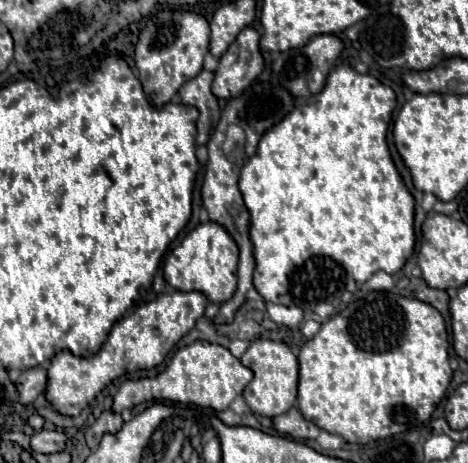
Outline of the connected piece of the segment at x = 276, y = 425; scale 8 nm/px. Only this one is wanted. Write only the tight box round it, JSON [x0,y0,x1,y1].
[272,407,320,441]

